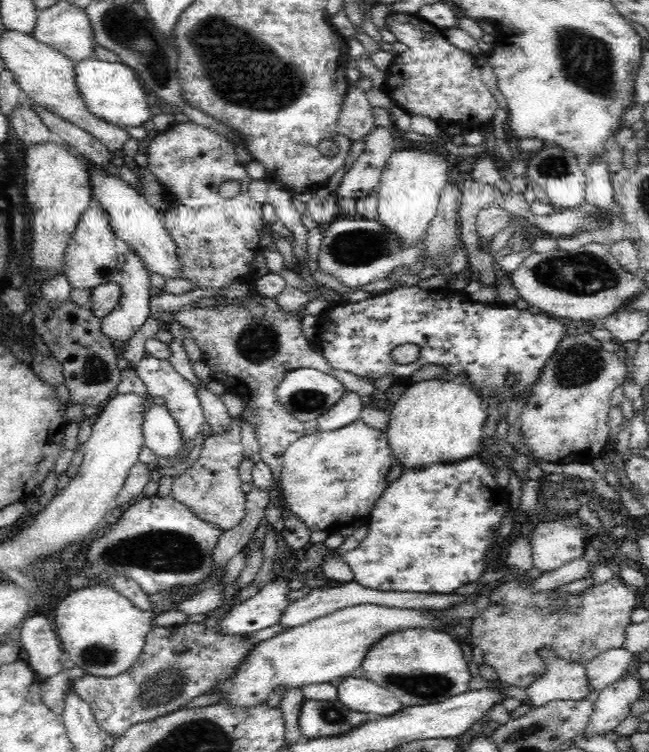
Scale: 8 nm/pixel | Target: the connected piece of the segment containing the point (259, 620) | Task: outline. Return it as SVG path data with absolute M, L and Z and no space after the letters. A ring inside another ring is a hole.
M275 577L261 591L235 605L220 620L220 633L230 636L248 635L252 632L278 625L283 610L290 604L287 594L288 578Z

